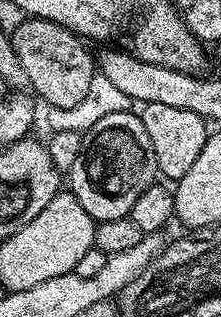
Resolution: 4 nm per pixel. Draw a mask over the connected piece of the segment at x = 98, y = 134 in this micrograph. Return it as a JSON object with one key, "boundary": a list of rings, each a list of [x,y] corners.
{"boundary":[[[137,111],[121,112],[120,114],[108,114],[100,118],[96,126],[92,126],[85,133],[80,150],[80,158],[72,166],[68,174],[68,188],[75,198],[88,210],[88,214],[96,222],[111,220],[112,218],[124,218],[129,216],[136,198],[148,190],[150,184],[159,179],[160,173],[156,166],[156,154],[152,154],[152,141],[148,139],[148,130],[144,130],[144,122]]]}

